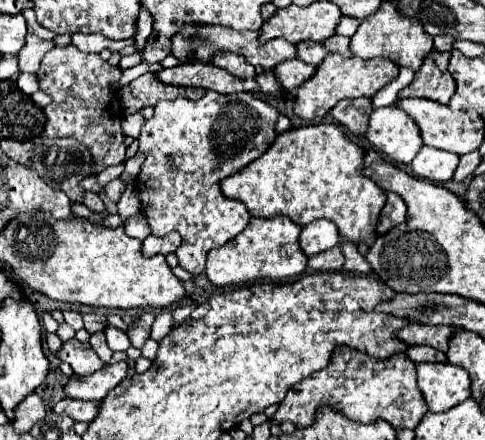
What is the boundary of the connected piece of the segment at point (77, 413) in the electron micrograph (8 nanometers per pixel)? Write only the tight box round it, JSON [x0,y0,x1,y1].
[55,398,101,422]

